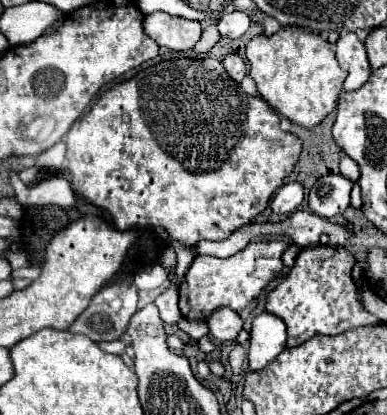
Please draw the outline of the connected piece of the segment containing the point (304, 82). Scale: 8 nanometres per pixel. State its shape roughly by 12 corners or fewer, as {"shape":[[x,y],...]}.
{"shape":[[283,26],[249,40],[259,94],[315,128],[345,82],[333,46]]}

